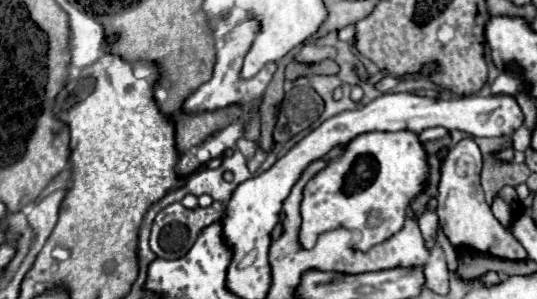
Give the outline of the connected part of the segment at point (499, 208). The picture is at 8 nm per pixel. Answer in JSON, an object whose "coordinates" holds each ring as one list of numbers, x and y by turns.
{"coordinates":[[496,194,492,200,492,214,506,226,512,220,512,206,506,204,500,194]]}

